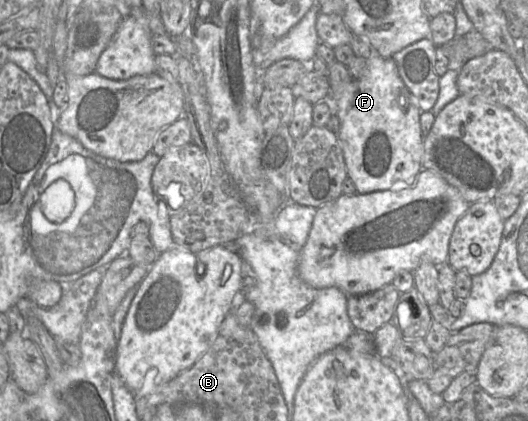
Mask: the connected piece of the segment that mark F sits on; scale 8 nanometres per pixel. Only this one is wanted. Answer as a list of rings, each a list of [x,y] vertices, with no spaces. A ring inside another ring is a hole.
[[[372,47],[364,75],[359,80],[343,84],[338,90],[331,90],[330,99],[337,115],[338,128],[335,132],[342,148],[347,175],[355,184],[357,193],[394,189],[416,180],[423,169],[423,135],[420,125],[422,111],[416,97],[399,76],[397,65],[392,58],[382,58]]]

